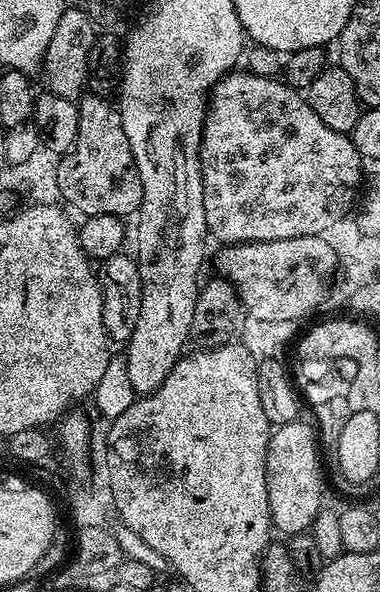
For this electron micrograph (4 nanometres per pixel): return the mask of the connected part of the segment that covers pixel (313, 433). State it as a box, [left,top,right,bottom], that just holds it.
[267,419,325,535]

